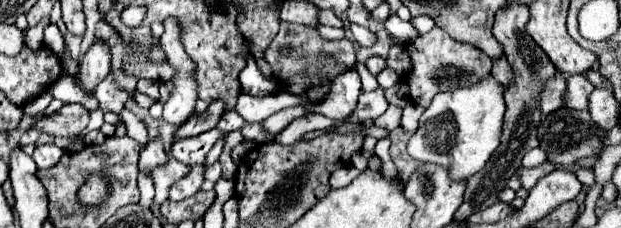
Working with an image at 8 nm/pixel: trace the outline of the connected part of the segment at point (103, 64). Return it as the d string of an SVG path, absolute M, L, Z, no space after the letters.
M94 42L78 64L76 82L86 94L94 94L94 88L110 74L110 50L104 44Z

